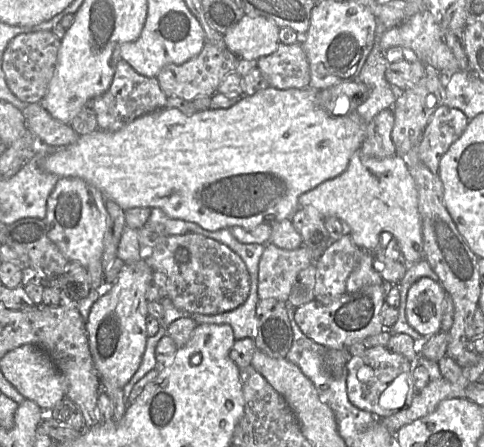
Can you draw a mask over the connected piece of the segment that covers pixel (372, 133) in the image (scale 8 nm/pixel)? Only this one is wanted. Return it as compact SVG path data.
M393 107L379 112L366 125L366 138L361 146L362 153L377 159L396 156L396 149L392 139L394 124Z

